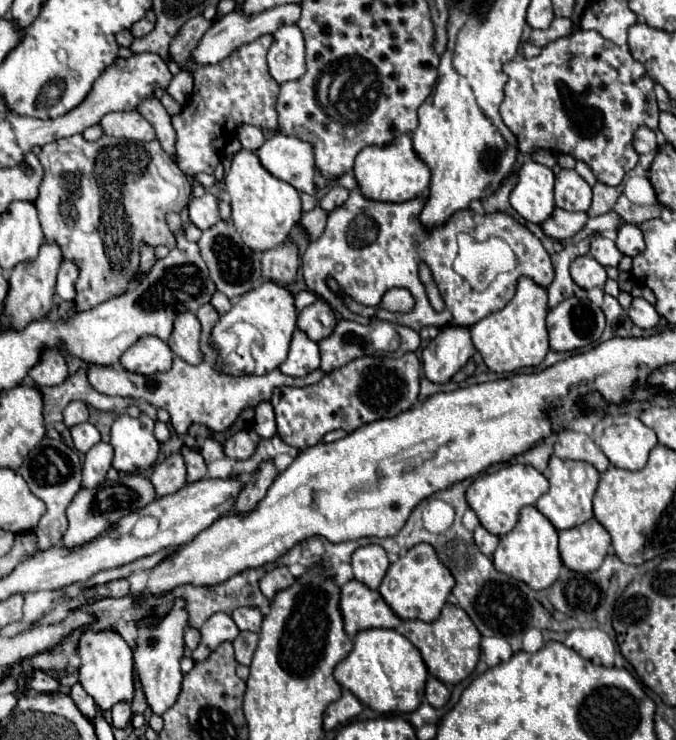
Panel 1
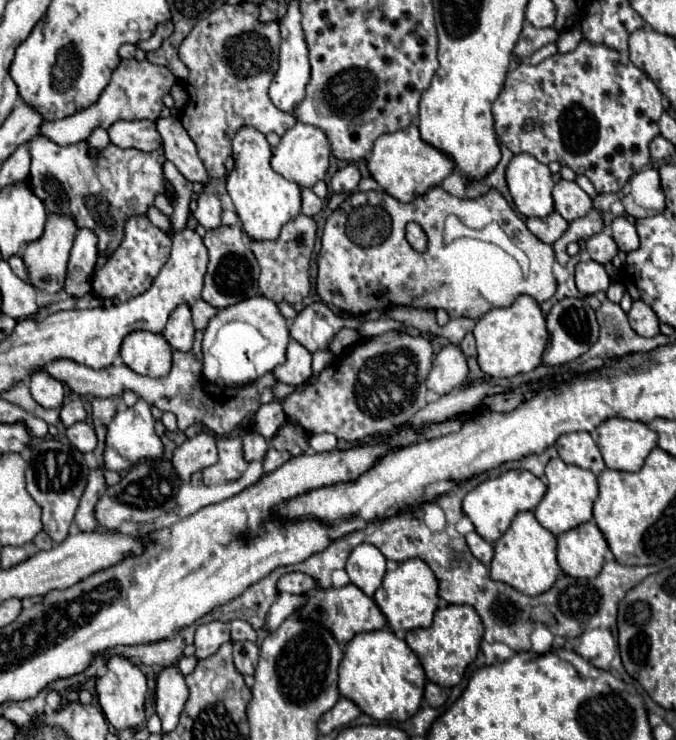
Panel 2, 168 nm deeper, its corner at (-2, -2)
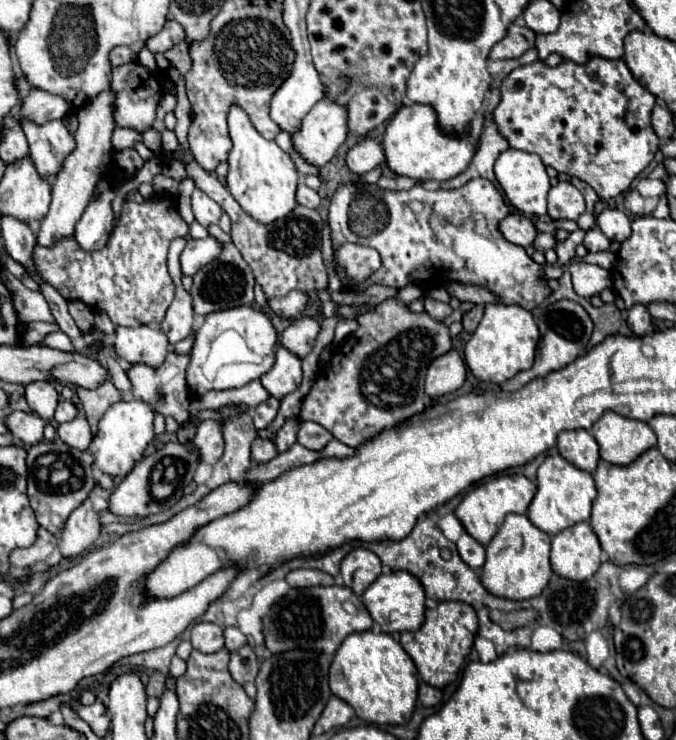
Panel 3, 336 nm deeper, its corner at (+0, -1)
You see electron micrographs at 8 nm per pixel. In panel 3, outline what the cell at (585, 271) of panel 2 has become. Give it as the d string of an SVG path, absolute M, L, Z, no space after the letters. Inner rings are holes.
M570 264L568 270L572 274L572 284L578 296L590 298L600 294L604 288L612 286L612 274L596 264Z

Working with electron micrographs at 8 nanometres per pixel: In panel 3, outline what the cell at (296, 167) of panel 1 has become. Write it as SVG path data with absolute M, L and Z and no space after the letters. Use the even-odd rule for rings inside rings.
M322 98L292 134L292 146L308 164L322 168L332 160L346 136L346 108Z

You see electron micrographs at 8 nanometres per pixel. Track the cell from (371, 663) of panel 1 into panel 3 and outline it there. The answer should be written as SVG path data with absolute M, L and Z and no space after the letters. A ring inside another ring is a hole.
M386 632L350 634L330 666L330 690L348 702L356 716L372 724L406 724L418 698L418 670L412 658Z

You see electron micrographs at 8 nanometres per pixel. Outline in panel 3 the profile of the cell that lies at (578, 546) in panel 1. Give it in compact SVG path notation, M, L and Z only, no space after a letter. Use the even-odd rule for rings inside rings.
M578 522L552 538L550 564L558 576L568 580L592 578L600 566L602 548L588 522Z

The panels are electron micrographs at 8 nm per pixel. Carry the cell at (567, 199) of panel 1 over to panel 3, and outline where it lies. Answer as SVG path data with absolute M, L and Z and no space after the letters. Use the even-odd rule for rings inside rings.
M558 182L548 192L548 214L552 220L578 220L586 212L584 196L570 182Z

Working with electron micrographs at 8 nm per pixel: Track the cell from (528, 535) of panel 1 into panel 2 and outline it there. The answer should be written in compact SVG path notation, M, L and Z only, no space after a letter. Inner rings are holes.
M532 511L518 513L508 531L494 543L490 577L514 587L524 595L540 595L552 587L558 573L560 567L556 561L556 537L536 521Z

